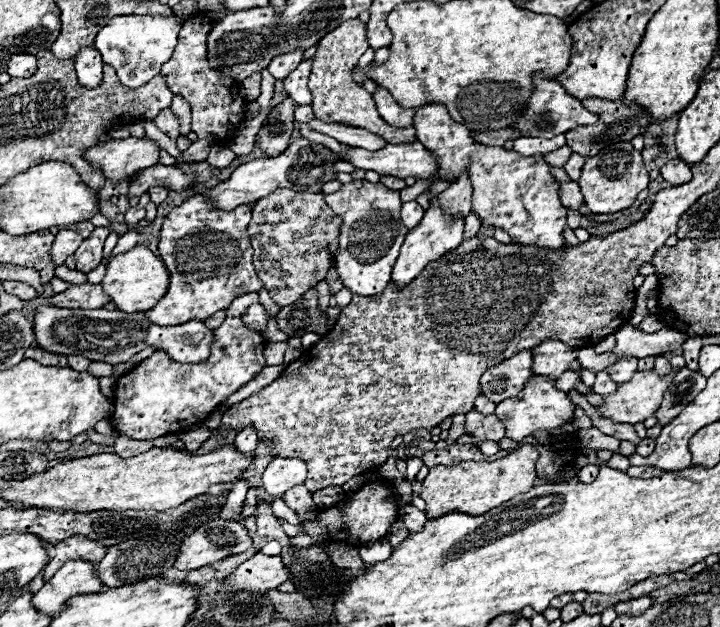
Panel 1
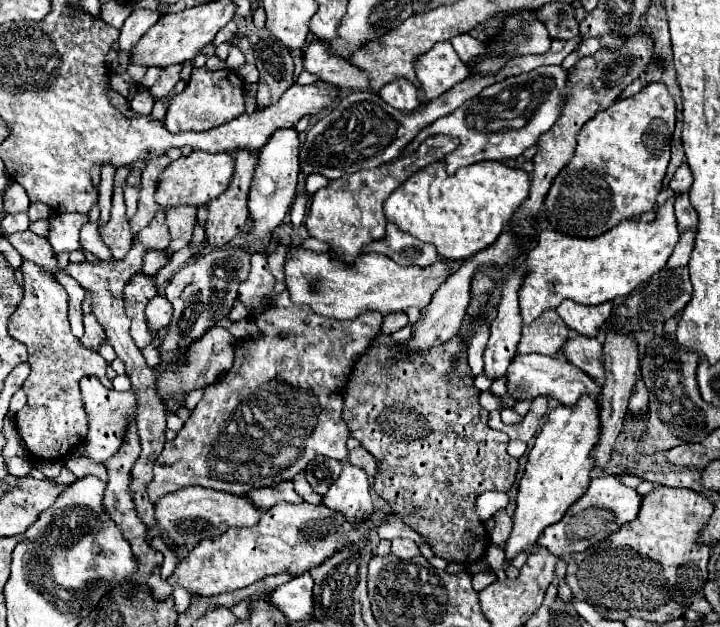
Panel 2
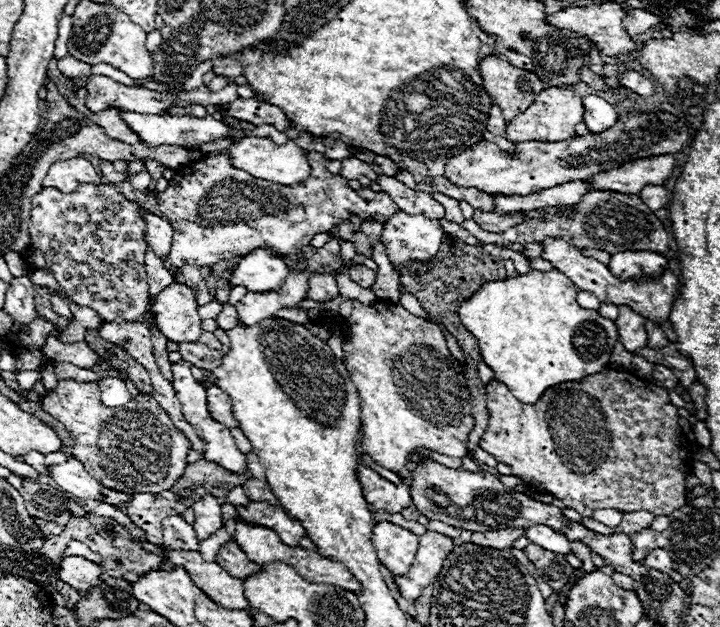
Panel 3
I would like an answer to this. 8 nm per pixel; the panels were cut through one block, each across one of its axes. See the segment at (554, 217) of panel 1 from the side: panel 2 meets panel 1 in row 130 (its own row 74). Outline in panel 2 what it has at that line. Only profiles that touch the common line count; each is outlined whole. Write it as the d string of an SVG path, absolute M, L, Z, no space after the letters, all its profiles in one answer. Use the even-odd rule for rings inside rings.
M440 42L416 64L416 78L420 80L428 100L448 92L454 84L468 78L468 66L458 58L450 42Z

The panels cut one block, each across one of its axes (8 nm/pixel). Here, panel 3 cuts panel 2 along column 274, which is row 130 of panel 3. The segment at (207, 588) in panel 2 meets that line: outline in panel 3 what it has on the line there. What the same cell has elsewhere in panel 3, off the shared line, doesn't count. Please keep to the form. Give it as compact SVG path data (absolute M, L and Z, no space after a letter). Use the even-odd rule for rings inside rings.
M550 86L550 88L542 90L542 94L538 94L538 98L534 100L534 104L528 110L524 110L522 114L518 114L518 118L514 118L506 124L506 138L510 142L526 142L526 140L560 142L560 140L574 136L574 126L578 122L582 122L582 116L584 116L582 98L574 90Z

